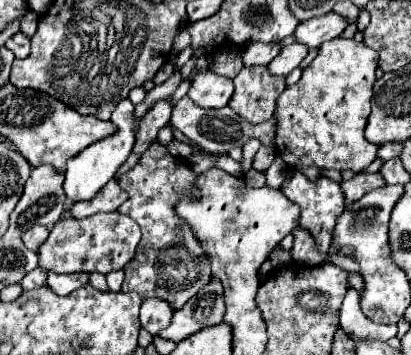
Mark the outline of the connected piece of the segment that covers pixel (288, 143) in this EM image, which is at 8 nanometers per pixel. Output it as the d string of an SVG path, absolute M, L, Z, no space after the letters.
M338 36L318 48L318 56L302 72L302 78L294 86L288 86L276 102L276 152L288 166L300 168L306 176L320 176L322 168L336 168L340 172L347 170L344 172L355 175L354 172L362 172L376 158L378 146L364 140L364 124L370 116L376 68L378 52L368 48L364 42L356 42L354 38Z

